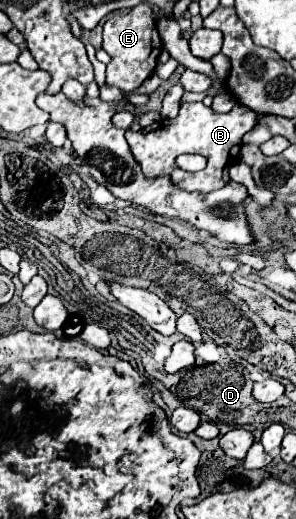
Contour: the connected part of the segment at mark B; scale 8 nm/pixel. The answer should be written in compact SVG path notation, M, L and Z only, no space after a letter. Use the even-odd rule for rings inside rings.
M181 103L179 115L173 119L163 119L157 129L143 127L139 131L125 131L125 137L131 145L131 153L141 165L143 173L147 177L159 177L159 175L171 175L173 183L177 187L189 189L189 191L215 191L225 187L229 179L229 169L237 159L240 159L241 137L253 129L257 123L257 115L251 109L245 109L243 105L235 105L233 113L219 115L211 107L205 107L203 103ZM181 153L201 153L207 157L207 167L199 173L185 173L175 165L175 159Z

